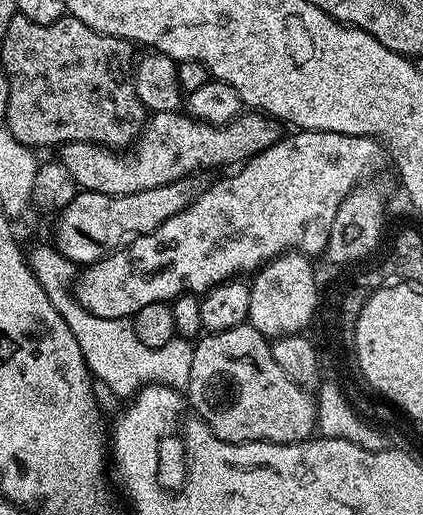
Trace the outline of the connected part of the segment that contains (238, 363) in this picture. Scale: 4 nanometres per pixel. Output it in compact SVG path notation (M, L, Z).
M248 321L235 329L202 334L193 343L187 398L191 410L224 443L301 443L317 431L316 398L275 365L270 340Z

